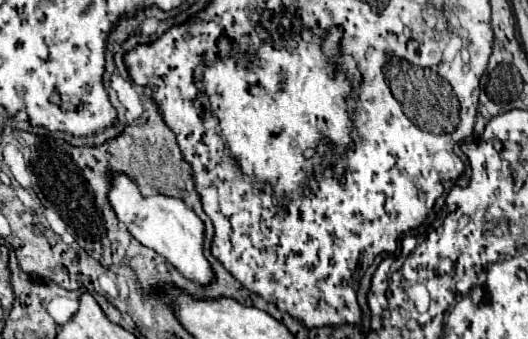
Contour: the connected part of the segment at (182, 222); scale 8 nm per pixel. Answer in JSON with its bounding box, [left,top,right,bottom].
[108,175,216,287]

